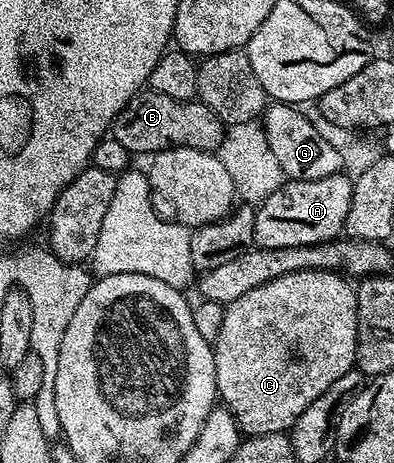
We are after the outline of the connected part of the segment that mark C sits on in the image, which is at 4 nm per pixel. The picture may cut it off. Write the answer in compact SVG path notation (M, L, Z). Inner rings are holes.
M308 268L291 274L283 274L263 286L255 286L255 290L247 290L243 298L235 298L235 302L224 305L223 327L219 329L213 344L217 395L223 401L224 407L228 408L237 419L237 424L246 437L262 436L272 432L288 433L293 423L299 418L299 414L303 414L303 410L307 410L307 406L311 406L311 402L315 402L319 394L326 392L331 382L343 378L343 374L354 371L357 362L357 289L348 282L350 283L340 271Z

